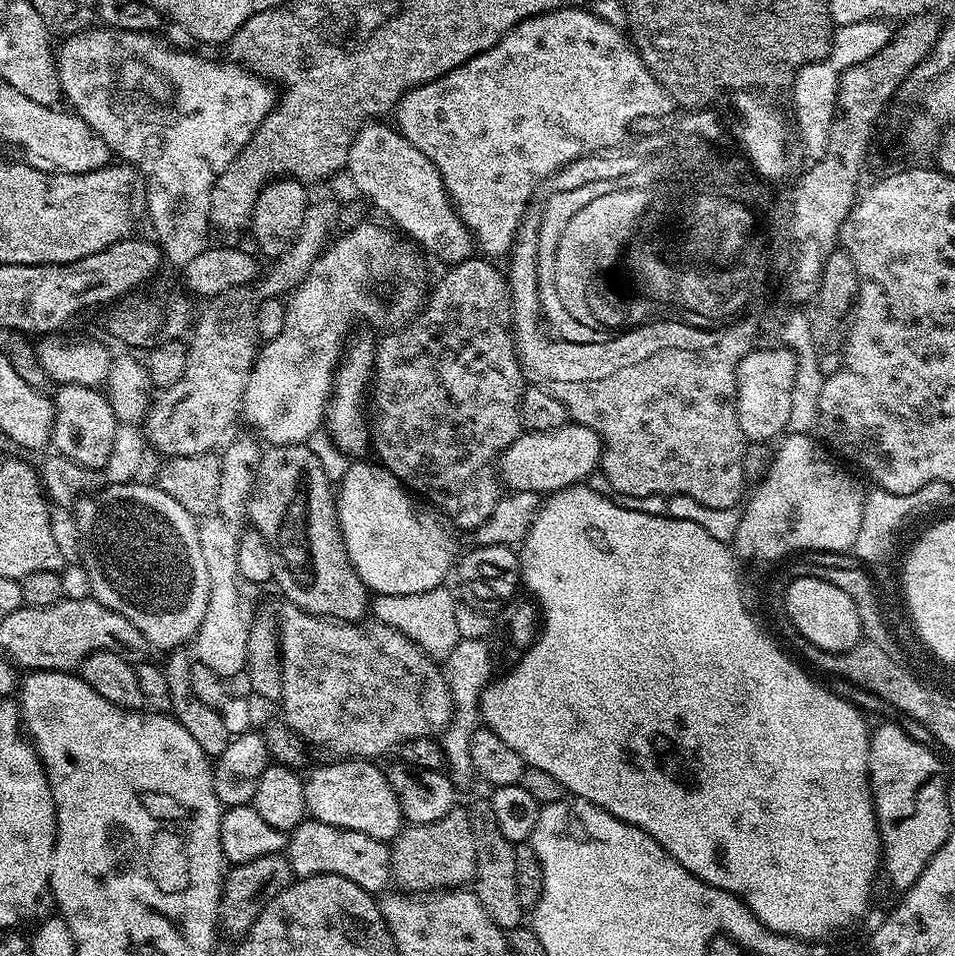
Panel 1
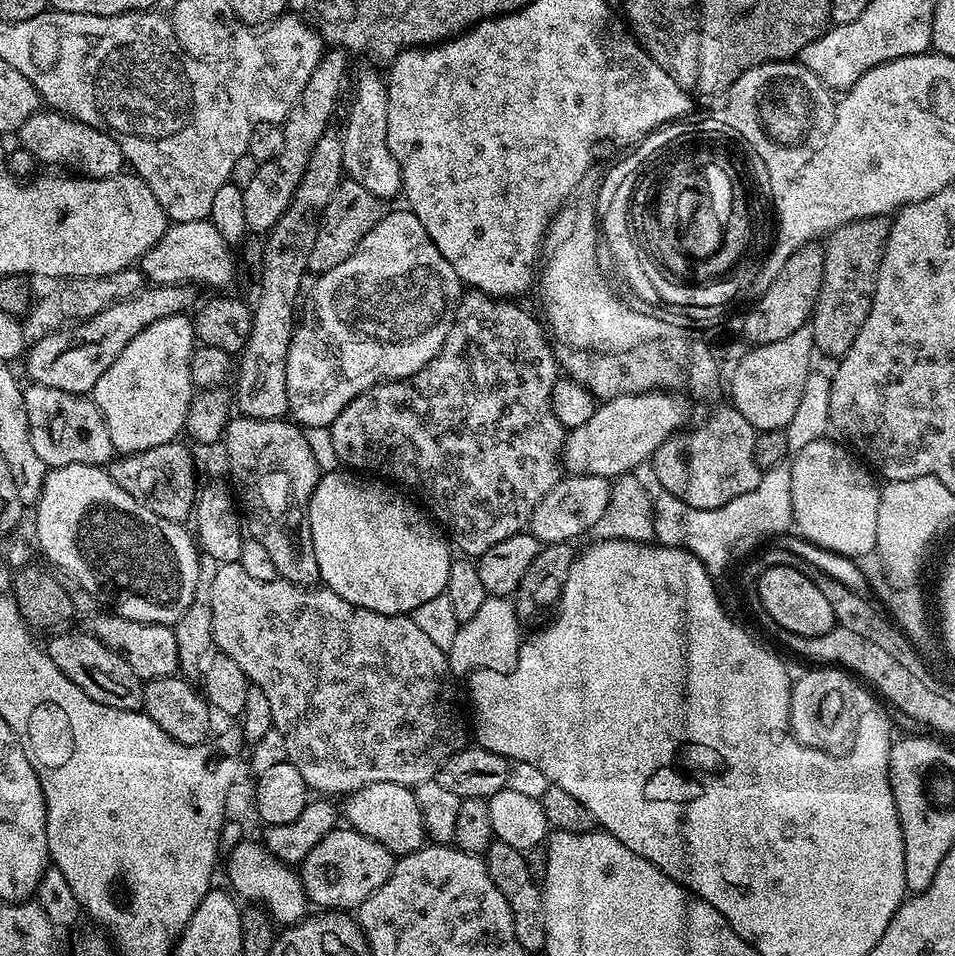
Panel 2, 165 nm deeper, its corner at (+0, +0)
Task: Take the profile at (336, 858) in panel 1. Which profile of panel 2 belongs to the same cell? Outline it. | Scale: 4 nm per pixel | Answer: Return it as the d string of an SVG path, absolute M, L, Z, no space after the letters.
M337 826L333 832L326 834L326 838L322 838L322 842L318 842L318 846L314 846L314 850L310 850L310 854L306 854L306 858L298 865L298 875L304 887L304 893L308 895L309 905L315 906L320 910L356 910L359 909L362 902L366 902L366 898L370 898L370 894L374 894L374 890L378 890L378 886L382 886L382 882L386 882L386 878L390 878L393 863L392 852L386 850L386 846L374 842L374 838L366 838L366 834L355 832L353 828L347 826Z

